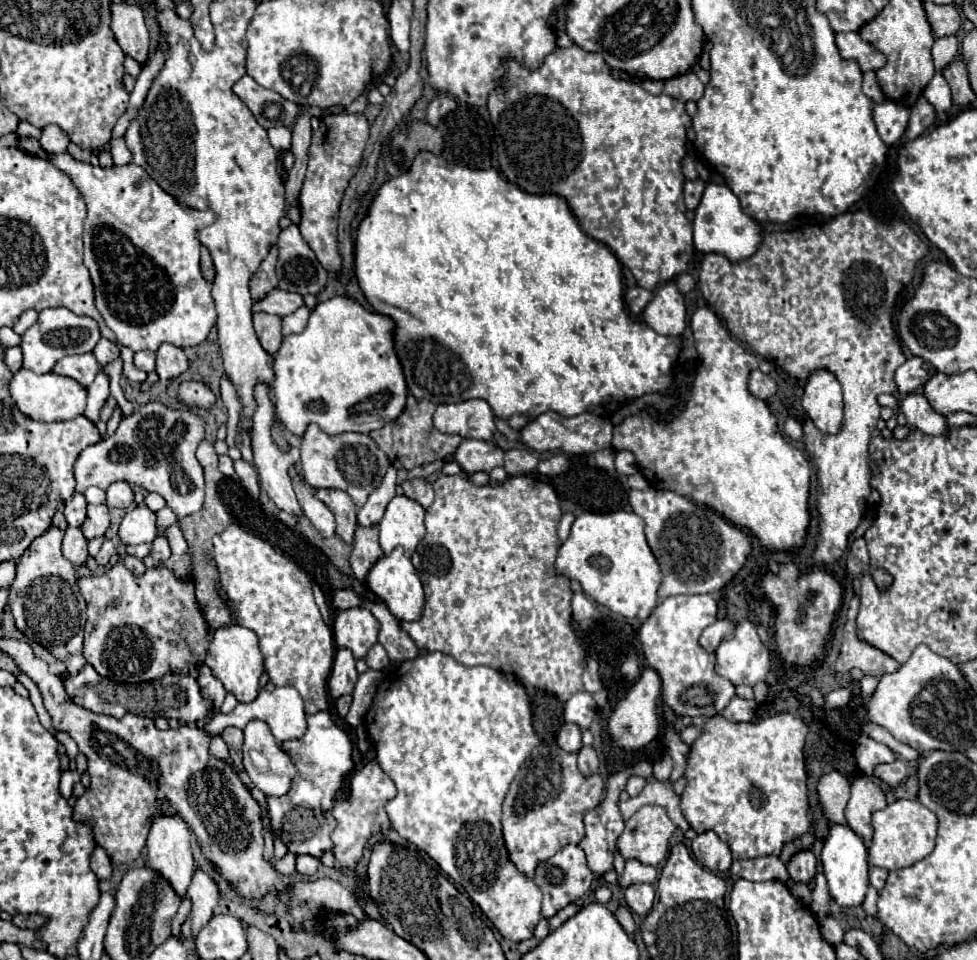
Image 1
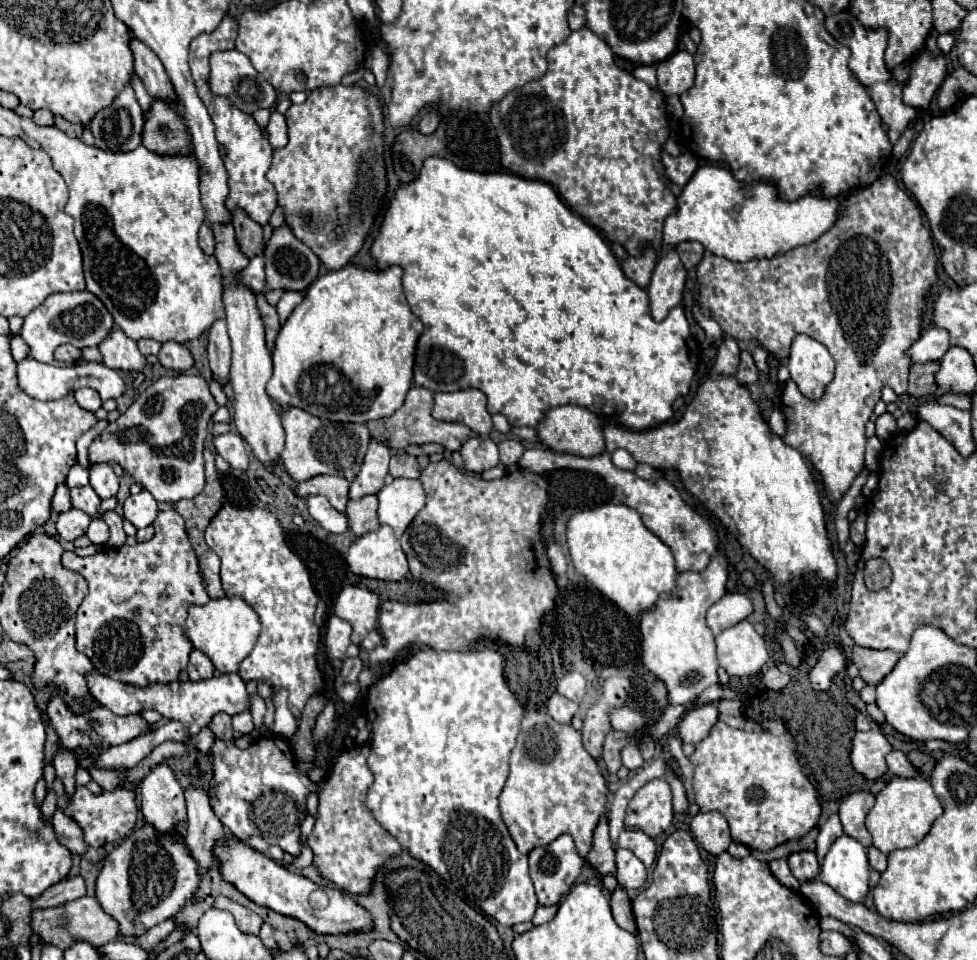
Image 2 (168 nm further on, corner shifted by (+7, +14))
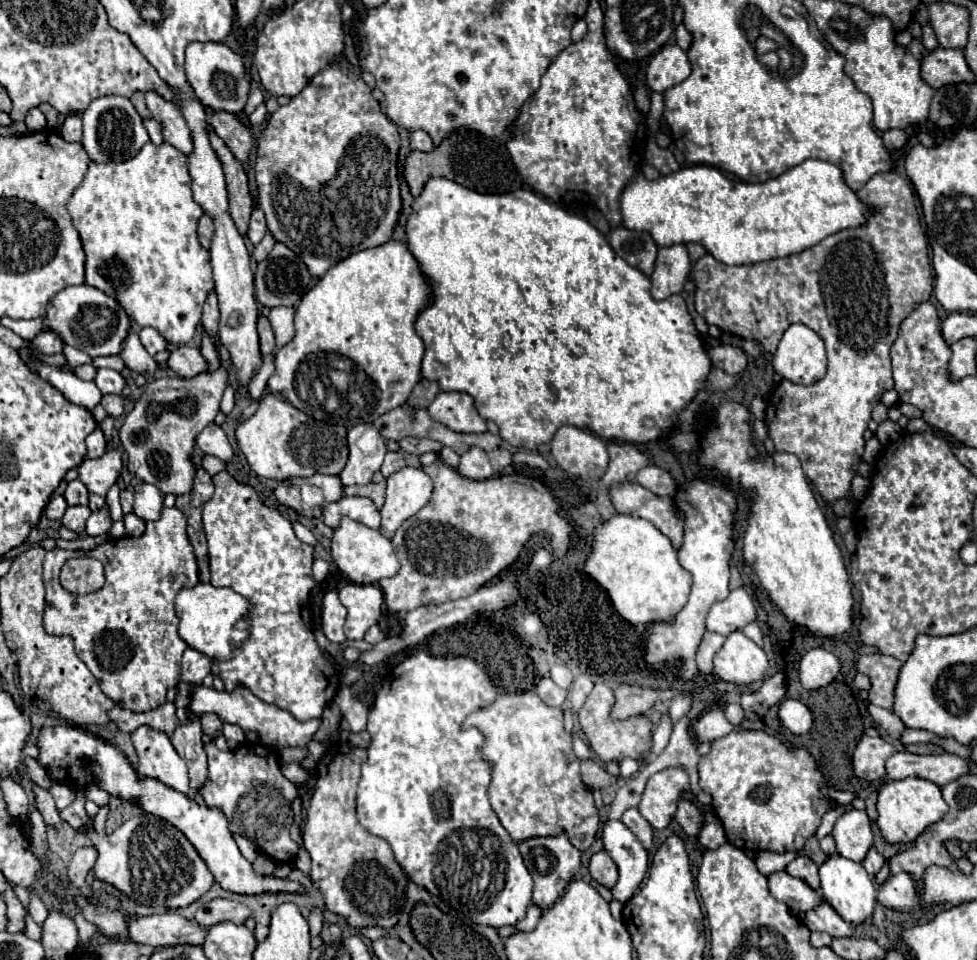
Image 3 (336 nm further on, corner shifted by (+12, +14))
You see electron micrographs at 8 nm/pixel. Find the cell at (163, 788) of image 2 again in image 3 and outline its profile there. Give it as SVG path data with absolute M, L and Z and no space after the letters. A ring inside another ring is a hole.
M140 726L132 734L134 748L138 752L138 774L142 778L154 778L168 788L182 794L188 790L188 770L184 760L178 756L168 736L150 726Z

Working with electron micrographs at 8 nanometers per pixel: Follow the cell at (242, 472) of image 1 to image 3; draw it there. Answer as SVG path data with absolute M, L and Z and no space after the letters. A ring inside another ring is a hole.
M208 424L196 438L196 444L204 450L204 454L216 456L224 462L230 462L234 458L234 450L228 442L228 436L224 434L224 430L216 424Z

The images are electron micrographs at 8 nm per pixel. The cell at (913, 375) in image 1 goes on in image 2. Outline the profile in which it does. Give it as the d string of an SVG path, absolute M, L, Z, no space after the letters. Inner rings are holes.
M929 328L923 332L923 336L909 348L909 358L911 362L923 364L923 362L933 362L941 360L941 356L949 350L949 332L943 328Z

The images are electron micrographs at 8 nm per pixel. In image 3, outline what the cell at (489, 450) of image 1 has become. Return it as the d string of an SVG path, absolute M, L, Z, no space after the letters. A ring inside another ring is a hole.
M470 448L460 456L458 472L472 480L486 480L494 474L494 468L482 448Z

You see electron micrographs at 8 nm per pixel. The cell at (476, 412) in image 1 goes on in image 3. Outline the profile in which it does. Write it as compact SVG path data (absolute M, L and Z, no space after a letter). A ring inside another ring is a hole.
M440 392L428 406L428 414L456 432L486 432L486 422L480 418L474 398L466 392Z

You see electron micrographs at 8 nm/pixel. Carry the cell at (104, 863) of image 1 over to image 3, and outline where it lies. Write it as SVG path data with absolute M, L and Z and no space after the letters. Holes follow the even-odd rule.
M34 786L34 794L36 794L36 808L42 814L44 824L52 826L54 830L60 830L60 826L64 824L64 820L60 818L60 812L56 808L56 802L52 800L52 794L48 790L38 788L38 786Z

